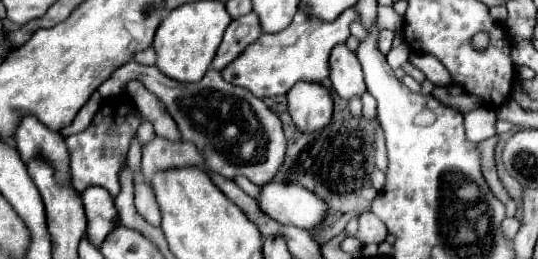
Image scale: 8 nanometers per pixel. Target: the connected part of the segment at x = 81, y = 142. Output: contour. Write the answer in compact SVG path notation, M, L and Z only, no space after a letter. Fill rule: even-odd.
M119 95L105 99L101 103L101 109L95 113L93 121L89 127L77 135L69 135L65 139L67 149L69 149L69 159L71 159L71 177L73 177L73 187L77 187L79 193L83 193L91 185L105 187L111 197L117 197L121 191L119 175L125 169L127 163L127 151L137 135L139 123L143 123L143 117L133 103L129 95Z

